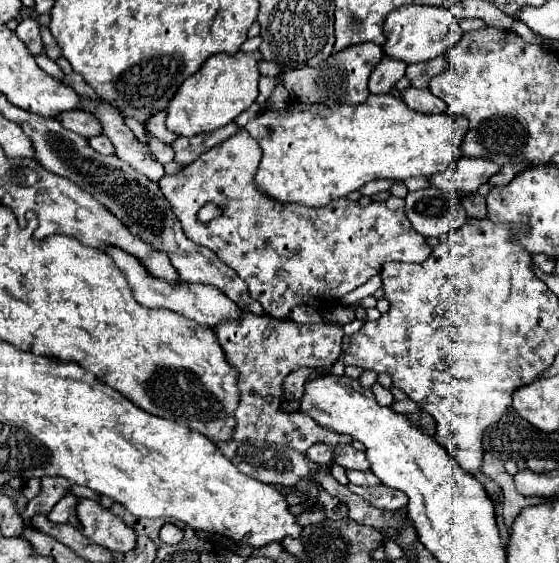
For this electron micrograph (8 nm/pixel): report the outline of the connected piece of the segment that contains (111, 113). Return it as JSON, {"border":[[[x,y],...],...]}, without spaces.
{"border":[[[83,99],[81,103],[85,103],[85,111],[97,115],[101,119],[101,123],[105,123],[105,135],[113,143],[115,155],[119,159],[123,159],[125,163],[129,163],[139,173],[143,173],[147,179],[159,183],[159,179],[165,175],[163,165],[155,159],[155,155],[149,151],[149,147],[143,145],[133,135],[133,131],[125,125],[123,115],[117,109],[113,109],[109,103],[99,105],[99,107],[89,99]]]}

